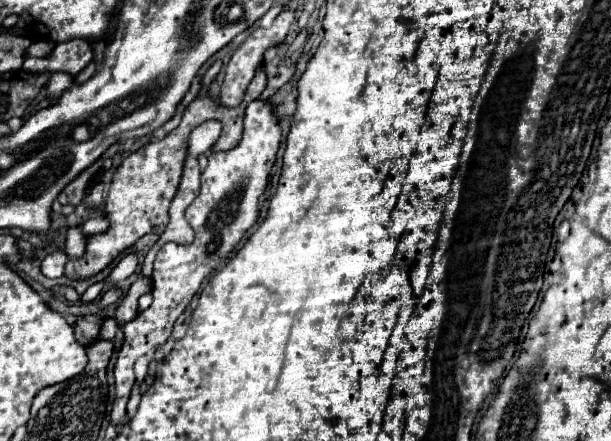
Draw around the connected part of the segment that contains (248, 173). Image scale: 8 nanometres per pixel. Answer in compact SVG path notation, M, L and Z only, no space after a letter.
M254 100L246 108L242 142L228 152L212 152L208 156L208 166L202 174L200 194L186 210L186 218L192 220L192 230L196 232L194 242L186 246L164 244L160 248L152 274L154 302L148 310L138 312L132 322L122 326L124 346L118 352L118 360L114 366L116 400L112 408L112 424L122 424L122 418L126 416L126 402L136 382L134 362L144 354L152 354L170 338L176 318L186 310L204 278L212 274L222 264L222 260L228 258L228 254L242 240L244 232L250 230L252 224L258 220L258 200L266 190L276 152L280 148L280 138L282 128L274 106L268 100Z

